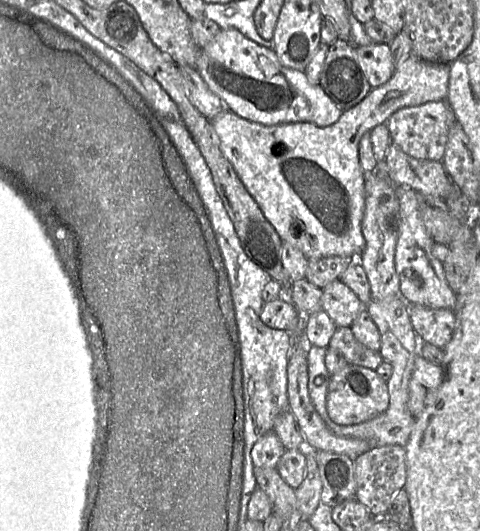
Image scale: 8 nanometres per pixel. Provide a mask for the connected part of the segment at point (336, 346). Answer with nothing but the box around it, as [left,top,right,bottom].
[327,327,384,371]

